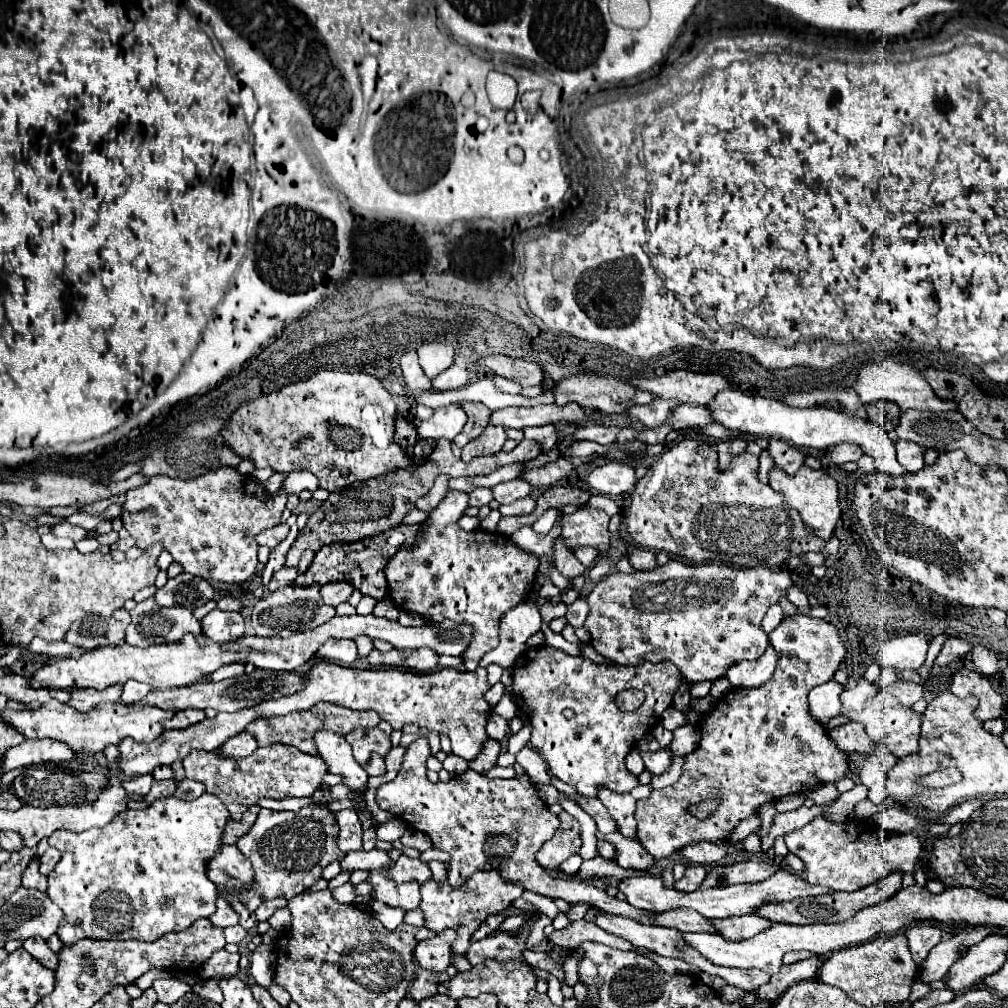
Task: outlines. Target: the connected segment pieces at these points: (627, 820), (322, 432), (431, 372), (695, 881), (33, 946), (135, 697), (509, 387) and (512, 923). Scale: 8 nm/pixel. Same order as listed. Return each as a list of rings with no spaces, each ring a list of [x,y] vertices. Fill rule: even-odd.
[[[600,790],[598,798],[608,808],[610,816],[614,818],[618,832],[630,840],[636,838],[636,822],[634,822],[634,810],[636,800],[630,794],[614,794],[612,790]]]
[[[318,372],[314,374],[312,378],[304,380],[302,384],[290,384],[288,390],[276,390],[276,392],[270,392],[258,400],[252,400],[248,404],[242,404],[234,414],[232,418],[228,420],[228,424],[224,426],[224,430],[220,432],[222,438],[224,438],[224,444],[230,446],[230,450],[234,450],[234,454],[238,454],[240,458],[246,458],[246,460],[252,460],[256,468],[274,468],[276,472],[294,472],[294,470],[310,470],[316,478],[318,478],[318,484],[320,488],[328,490],[328,492],[338,492],[340,488],[352,484],[352,482],[360,482],[360,480],[368,480],[368,478],[376,478],[376,476],[382,476],[394,468],[408,468],[410,466],[410,460],[406,458],[406,454],[402,452],[402,448],[394,442],[394,416],[396,416],[396,404],[394,404],[394,398],[392,394],[382,386],[382,382],[374,376],[368,376],[368,374],[362,374],[362,372]],[[326,422],[346,422],[346,426],[354,426],[354,430],[362,430],[362,446],[358,446],[358,450],[338,450],[338,446],[334,446],[334,442],[330,442],[330,438],[326,438]]]
[[[426,342],[418,348],[420,366],[428,378],[438,376],[454,362],[454,346],[450,342]]]
[[[688,866],[686,874],[680,882],[676,882],[674,886],[678,886],[678,890],[682,892],[692,892],[700,886],[700,882],[706,878],[706,868],[704,866]]]
[[[30,938],[30,940],[24,940],[24,950],[28,954],[32,954],[34,958],[38,958],[38,962],[42,962],[44,966],[52,968],[56,966],[56,952],[52,952],[46,944],[44,938]]]
[[[130,680],[130,682],[126,682],[124,686],[122,686],[122,696],[120,696],[120,702],[138,702],[138,700],[142,700],[146,694],[150,692],[150,686],[146,686],[146,684],[142,684],[142,682],[134,682],[134,680]]]
[[[492,376],[492,382],[500,392],[506,392],[506,394],[520,394],[520,390],[522,390],[522,386],[518,382],[510,382],[500,376]]]
[[[527,913],[507,917],[497,931],[504,932],[516,930],[521,925],[523,925],[529,918],[530,916]]]

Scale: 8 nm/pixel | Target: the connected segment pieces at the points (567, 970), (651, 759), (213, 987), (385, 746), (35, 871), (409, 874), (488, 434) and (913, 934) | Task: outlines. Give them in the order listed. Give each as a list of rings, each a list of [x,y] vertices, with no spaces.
[[[576,952],[574,954],[570,954],[568,958],[566,958],[566,962],[562,964],[562,970],[564,970],[564,976],[566,976],[566,982],[570,984],[570,986],[574,986],[576,984],[576,964],[578,964],[578,956],[576,956]]]
[[[658,750],[658,752],[640,752],[646,770],[652,776],[660,776],[672,762],[672,754],[670,750]]]
[[[204,980],[202,984],[200,984],[200,988],[198,988],[198,984],[196,986],[192,986],[192,990],[196,992],[196,994],[200,994],[202,998],[208,998],[208,1000],[214,1000],[214,1002],[222,1002],[222,992],[220,992],[220,986],[218,986],[218,982],[216,980]]]
[[[380,728],[354,730],[352,734],[346,736],[346,742],[352,746],[352,752],[358,764],[366,764],[370,760],[370,754],[374,752],[380,756],[386,756],[388,750],[392,748],[390,736],[384,734]]]
[[[39,861],[30,862],[30,866],[24,870],[21,877],[21,884],[26,888],[36,888],[40,892],[46,892],[48,880],[46,876],[42,876],[39,871]]]
[[[404,854],[404,856],[394,864],[394,868],[390,870],[390,878],[394,878],[394,882],[398,882],[398,884],[408,882],[408,880],[416,880],[418,884],[424,884],[428,878],[432,878],[432,874],[430,874],[430,868],[428,868],[426,862],[408,858],[408,856]]]
[[[488,424],[476,440],[468,442],[468,444],[462,448],[462,460],[464,460],[464,462],[470,462],[470,460],[476,458],[476,456],[496,454],[496,452],[502,450],[502,444],[504,444],[504,442],[506,442],[504,428],[502,428],[502,426]]]
[[[918,922],[910,928],[906,928],[906,936],[910,942],[910,950],[914,954],[914,962],[922,964],[928,952],[942,940],[942,932],[932,922]]]

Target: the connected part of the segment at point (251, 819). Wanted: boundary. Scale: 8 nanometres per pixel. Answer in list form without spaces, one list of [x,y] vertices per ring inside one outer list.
[[[250,806],[250,808],[246,810],[246,814],[242,816],[240,822],[228,820],[228,822],[226,822],[226,828],[224,828],[222,842],[224,842],[224,844],[236,844],[238,838],[242,838],[242,836],[252,828],[252,824],[256,822],[256,814],[258,814],[258,812],[260,812],[258,806]]]

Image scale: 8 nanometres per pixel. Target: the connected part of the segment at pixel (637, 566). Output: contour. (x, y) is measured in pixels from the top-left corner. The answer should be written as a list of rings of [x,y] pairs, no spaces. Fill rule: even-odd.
[[[624,542],[624,544],[628,550],[626,558],[634,570],[654,570],[656,568],[656,562],[654,562],[656,554],[654,552],[644,550],[644,548],[636,548],[634,544],[628,544],[628,542]]]

